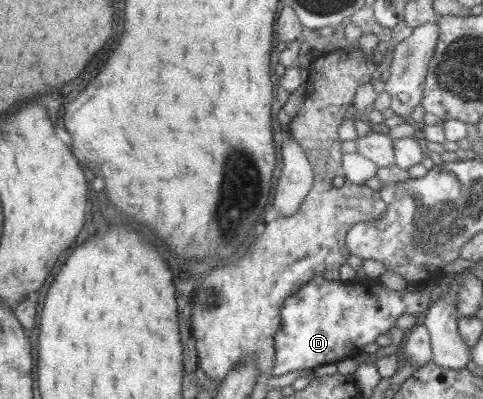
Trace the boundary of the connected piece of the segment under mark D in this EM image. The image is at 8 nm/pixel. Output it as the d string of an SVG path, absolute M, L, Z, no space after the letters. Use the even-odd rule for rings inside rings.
M315 276L294 294L285 298L280 307L281 323L273 336L274 359L271 377L298 372L304 368L314 370L321 365L335 364L340 360L358 357L363 352L364 346L374 343L377 336L389 333L401 314L424 312L433 300L434 296L428 297L420 293L420 287L415 292L407 292L406 289L392 291L386 289L378 279L368 277L360 281L340 281Z

